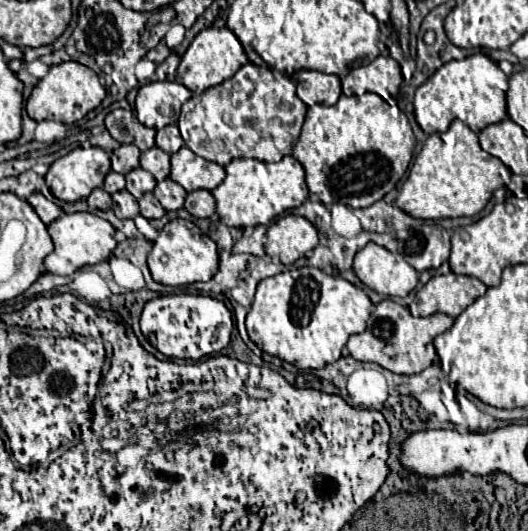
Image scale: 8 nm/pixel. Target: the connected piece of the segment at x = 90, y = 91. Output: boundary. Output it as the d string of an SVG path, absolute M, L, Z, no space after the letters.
M63 62L63 64L57 64L57 66L51 66L49 72L45 74L45 78L41 78L37 82L37 86L33 88L29 100L27 100L27 114L29 118L41 122L41 120L57 120L57 122L63 122L63 124L71 124L71 122L77 122L81 120L87 112L91 112L93 108L97 108L103 98L105 98L105 88L99 80L99 76L79 64L79 62Z

